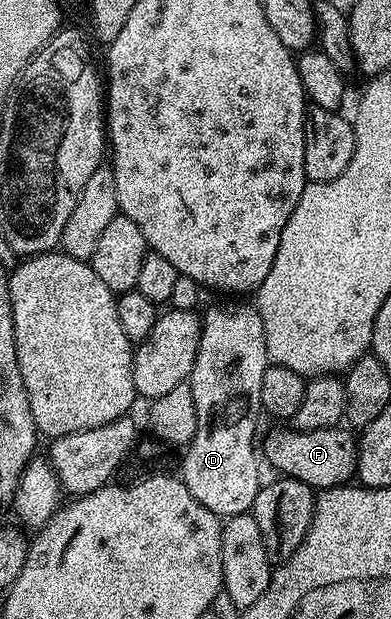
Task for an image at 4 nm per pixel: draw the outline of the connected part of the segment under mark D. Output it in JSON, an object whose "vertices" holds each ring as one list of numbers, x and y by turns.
{"vertices":[[214,306,207,314,201,315,202,335,200,336,200,348,196,352,194,367,188,379,188,385,192,392,192,400,196,404,196,432,190,445,185,447,182,458,182,471,180,477,183,484,192,492,192,496,204,508,208,508,214,514,221,516,223,519,232,517,233,514,245,514,251,509,258,495,260,479,258,479,258,458,254,455,254,429,258,426,258,414,260,415,260,380,264,380,264,372,268,365,266,356,266,337,264,336,264,324,262,318,258,315,257,309,250,306]]}

